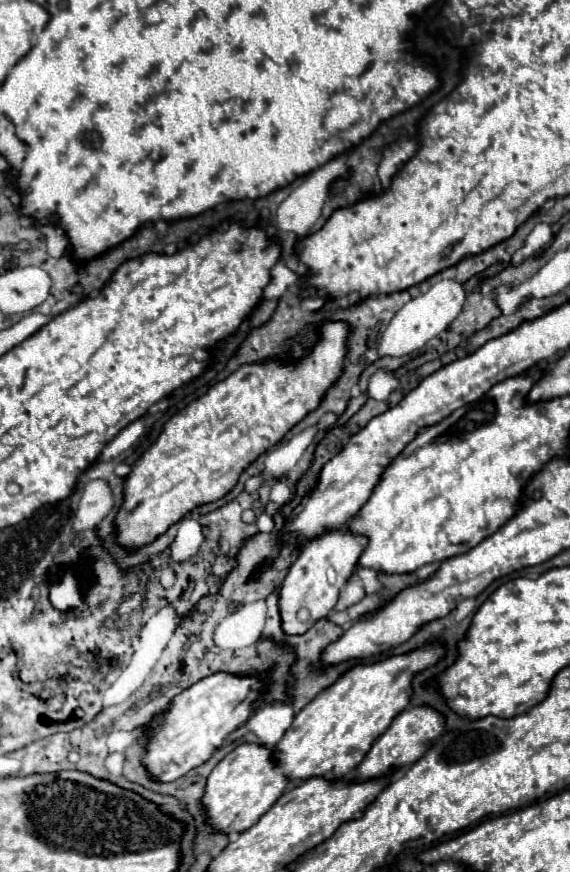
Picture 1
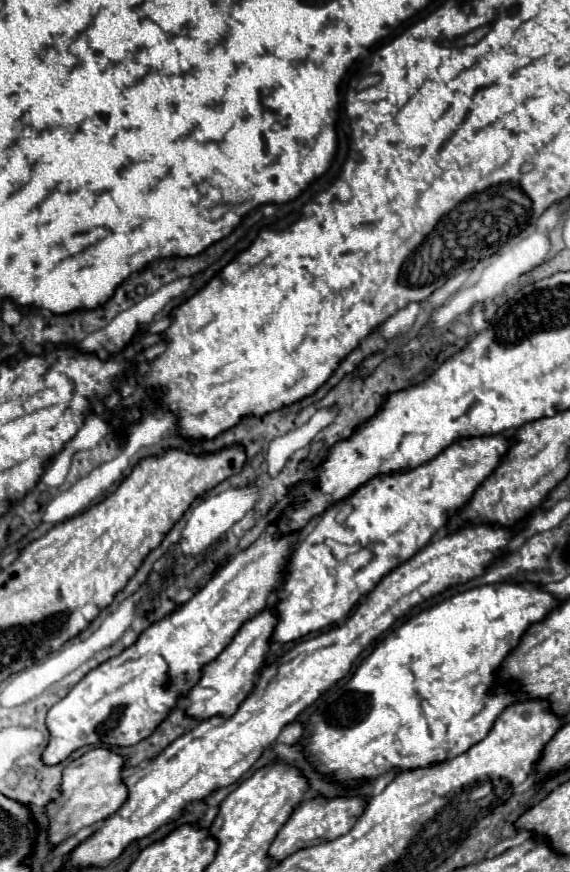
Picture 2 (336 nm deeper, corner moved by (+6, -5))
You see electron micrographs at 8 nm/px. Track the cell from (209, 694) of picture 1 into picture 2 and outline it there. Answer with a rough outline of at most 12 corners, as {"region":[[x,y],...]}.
{"region":[[106,746],[64,768],[46,804],[46,838],[62,844],[112,816],[128,790]]}

